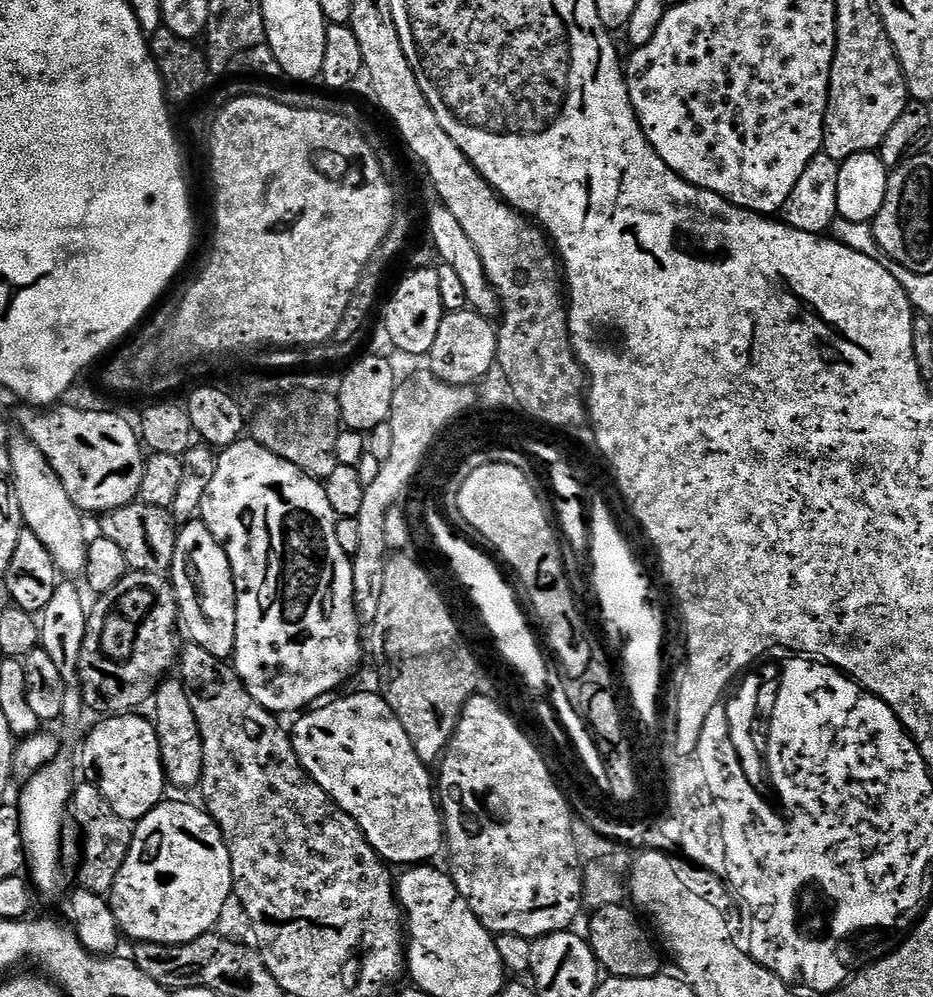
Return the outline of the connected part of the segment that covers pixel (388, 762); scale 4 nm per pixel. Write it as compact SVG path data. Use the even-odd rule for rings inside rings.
M356 692L353 696L328 702L333 704L325 703L305 711L297 719L301 720L290 728L292 745L301 766L312 775L314 782L318 782L318 786L322 786L322 790L326 790L326 794L343 812L354 818L381 860L392 866L424 866L435 861L432 859L439 852L441 855L446 844L434 776L428 773L431 772L429 765L418 758L410 734L402 730L402 722L398 722L398 718L388 708L383 695L373 692Z

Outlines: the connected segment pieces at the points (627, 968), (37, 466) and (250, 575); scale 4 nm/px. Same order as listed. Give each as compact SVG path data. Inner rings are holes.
M615 904L614 906L597 908L591 915L592 936L590 935L590 943L592 953L596 956L597 964L609 977L621 980L637 980L638 978L661 975L661 949L655 939L652 941L648 937L649 929L646 927L645 921L631 907L624 904ZM655 943L658 949L656 949Z
M24 433L10 437L10 480L19 504L21 523L27 531L37 535L54 559L57 571L66 578L81 577L88 557L88 537L84 530L83 515L62 486L61 479L49 460Z
M241 438L230 447L223 449L217 455L214 479L202 497L198 518L218 538L218 542L227 547L230 566L234 574L234 586L236 587L236 609L238 610L238 634L236 635L236 650L234 653L234 667L239 674L241 682L246 686L248 693L267 712L281 714L280 712L303 713L311 709L317 702L331 697L335 688L340 688L356 672L360 664L360 655L365 655L366 648L360 645L360 627L362 621L356 612L354 602L354 570L352 569L352 557L342 550L338 543L336 533L336 521L338 517L334 514L334 506L326 498L326 490L321 481L307 476L298 466L286 462L286 458L278 458L270 450L266 450L259 442L251 438Z

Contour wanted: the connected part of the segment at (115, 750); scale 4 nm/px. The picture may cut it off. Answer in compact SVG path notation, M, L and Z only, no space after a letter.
M144 714L108 716L88 736L84 744L84 772L89 781L110 802L114 814L138 822L165 799L166 777L160 757L156 725Z

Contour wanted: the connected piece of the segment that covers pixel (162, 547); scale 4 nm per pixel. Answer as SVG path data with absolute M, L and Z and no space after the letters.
M133 502L126 507L120 507L118 510L105 512L100 517L99 533L110 538L112 542L121 547L126 557L129 569L140 573L167 573L174 562L174 550L176 549L176 533L178 531L177 521L173 520L171 511L158 506L150 506L143 502Z

